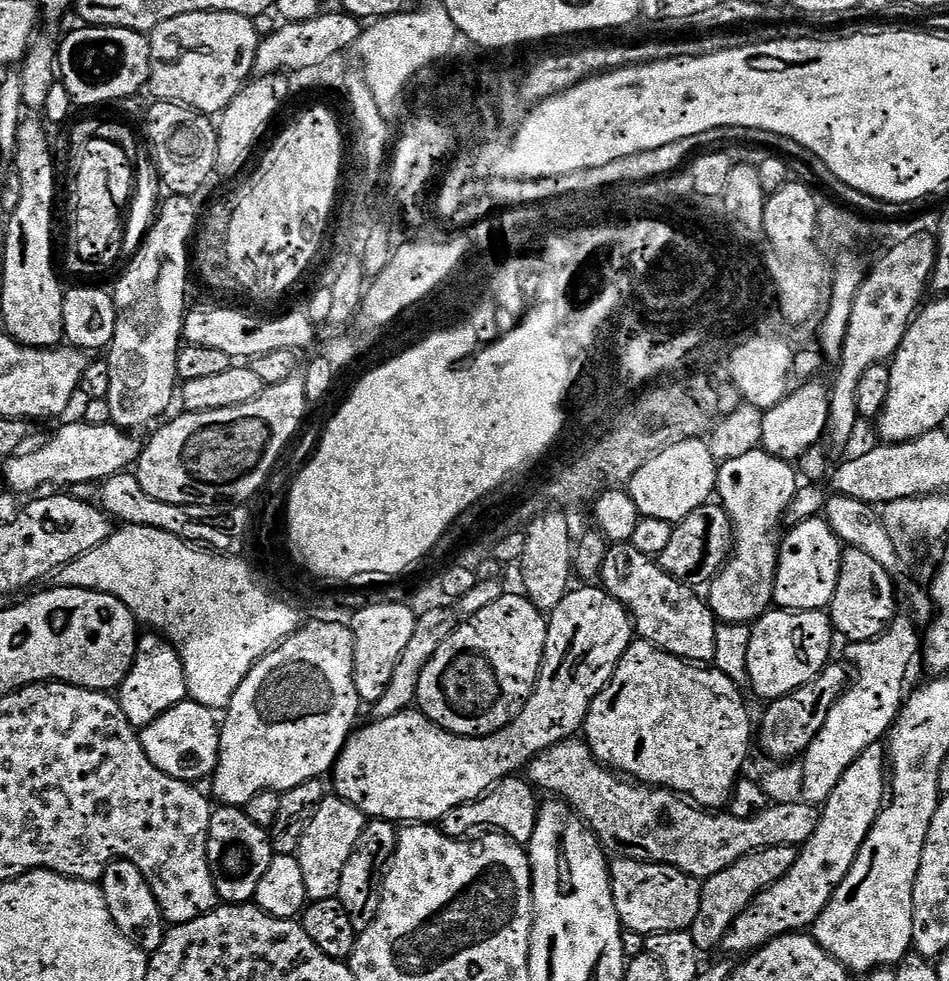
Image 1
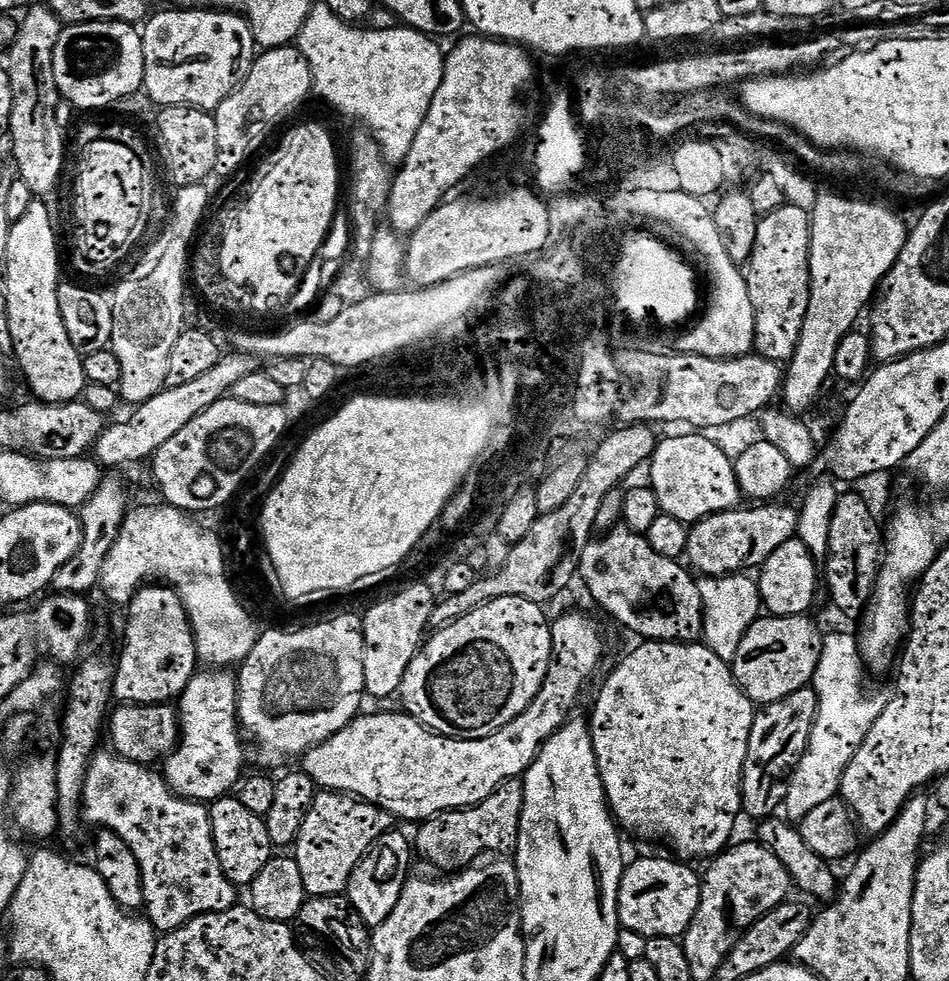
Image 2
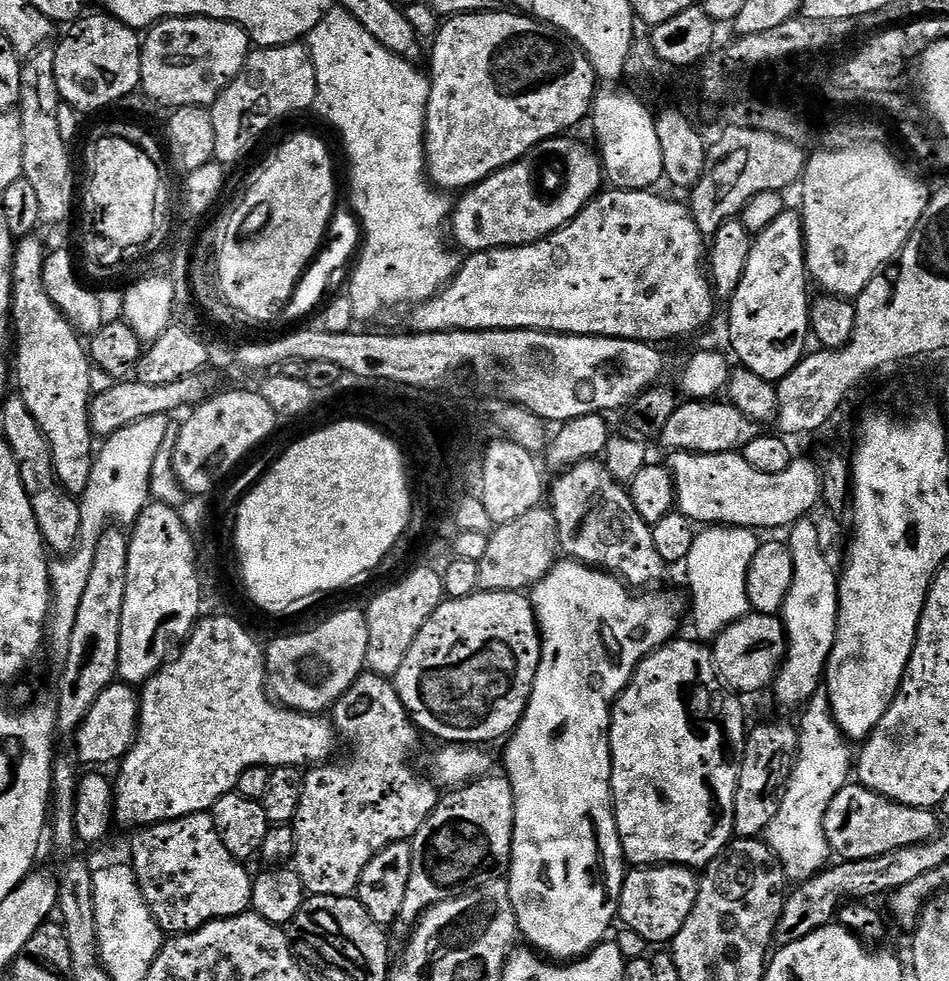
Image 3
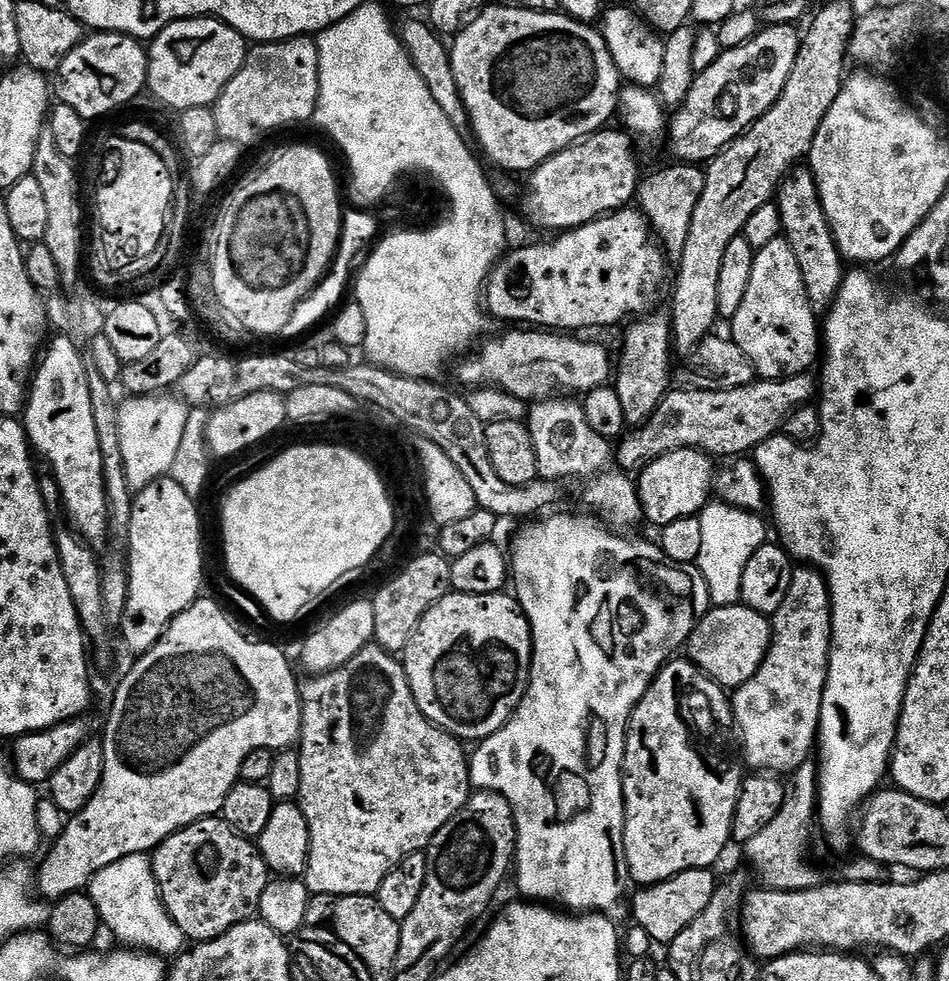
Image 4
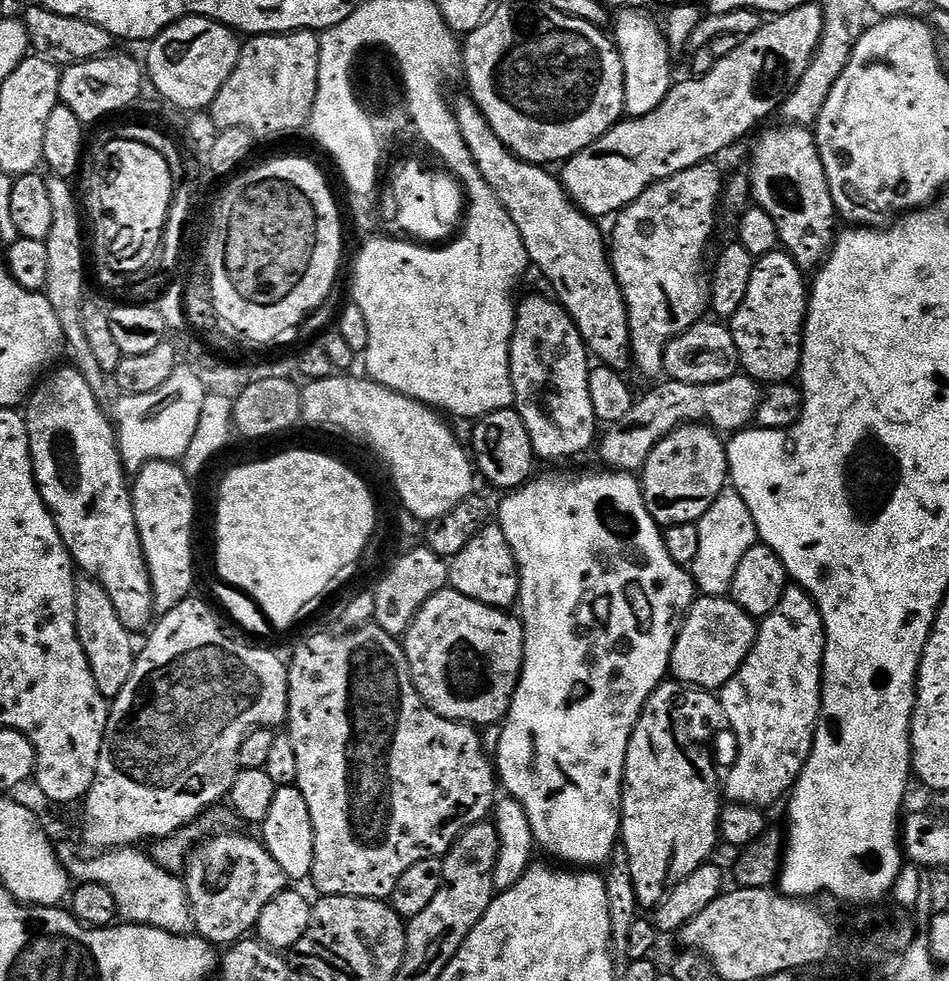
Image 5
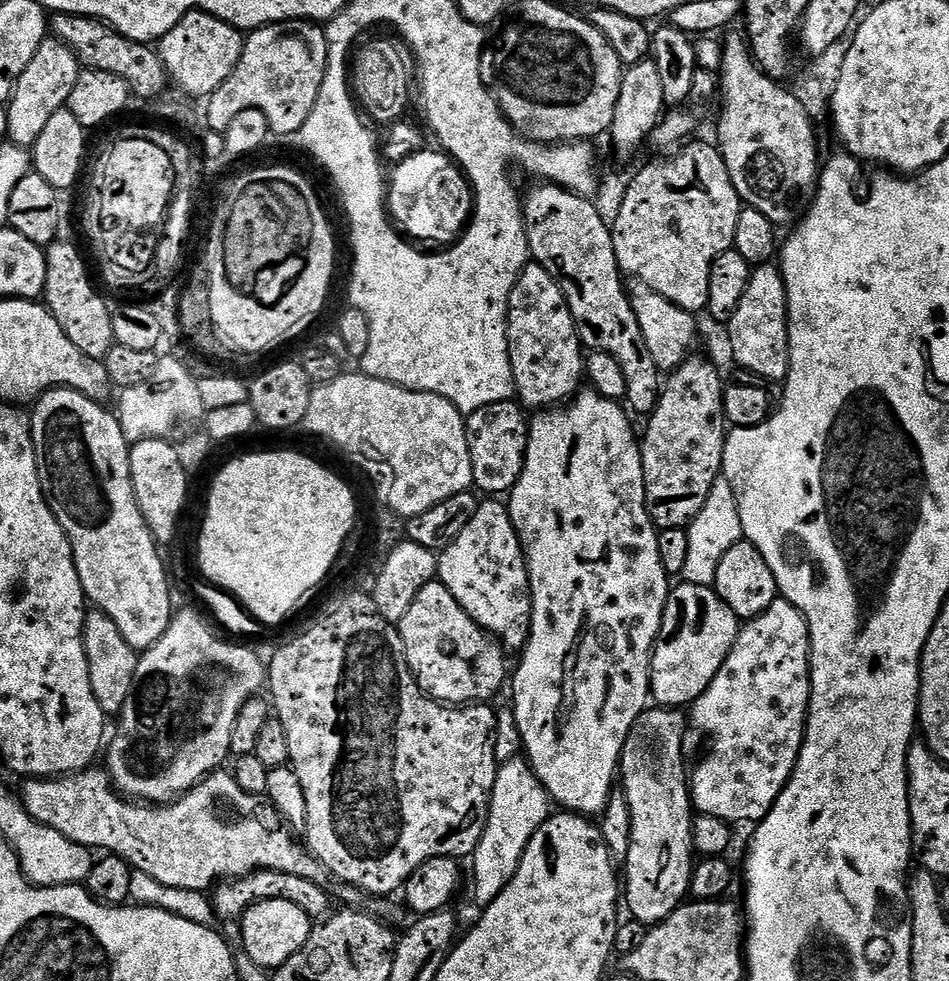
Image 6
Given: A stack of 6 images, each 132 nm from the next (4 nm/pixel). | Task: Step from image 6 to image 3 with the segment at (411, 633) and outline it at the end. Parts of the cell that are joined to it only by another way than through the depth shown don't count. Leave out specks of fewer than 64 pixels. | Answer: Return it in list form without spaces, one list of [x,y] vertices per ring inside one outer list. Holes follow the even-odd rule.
[[[477,590],[473,596],[466,598],[445,599],[444,603],[430,614],[426,626],[418,630],[418,638],[414,638],[414,646],[410,646],[410,654],[406,654],[406,662],[396,671],[394,683],[402,702],[406,706],[409,716],[412,717],[413,724],[420,729],[421,733],[437,736],[452,746],[484,746],[487,740],[503,741],[505,737],[516,731],[524,711],[528,709],[528,699],[532,693],[534,680],[538,674],[540,665],[540,625],[536,623],[536,612],[532,608],[531,599],[527,595],[519,592],[485,592]]]

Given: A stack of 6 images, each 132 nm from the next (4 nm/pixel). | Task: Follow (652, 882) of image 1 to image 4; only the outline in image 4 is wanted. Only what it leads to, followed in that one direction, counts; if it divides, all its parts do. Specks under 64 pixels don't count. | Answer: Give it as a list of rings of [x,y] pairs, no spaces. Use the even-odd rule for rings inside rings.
[[[695,868],[686,870],[674,878],[670,878],[661,884],[649,884],[641,887],[640,892],[632,900],[632,916],[634,924],[646,930],[646,934],[657,945],[667,946],[671,944],[706,906],[710,906],[710,898],[714,898],[718,876],[715,876],[712,868]]]

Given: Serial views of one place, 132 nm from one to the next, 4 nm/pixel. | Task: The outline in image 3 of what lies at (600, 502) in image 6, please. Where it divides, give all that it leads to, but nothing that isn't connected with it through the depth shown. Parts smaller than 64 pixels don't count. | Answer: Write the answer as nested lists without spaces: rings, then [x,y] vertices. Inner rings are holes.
[[[564,558],[553,566],[550,574],[546,574],[546,578],[539,580],[530,592],[532,608],[536,612],[536,623],[540,625],[540,665],[528,699],[528,709],[524,711],[524,717],[517,724],[516,731],[511,733],[507,741],[508,749],[504,752],[505,769],[503,768],[503,771],[514,790],[514,802],[516,803],[516,821],[512,835],[512,863],[506,869],[506,879],[512,905],[516,911],[519,935],[523,939],[525,936],[529,940],[525,941],[533,949],[539,950],[545,957],[556,962],[578,960],[587,952],[597,948],[599,944],[605,943],[609,939],[608,931],[611,930],[612,923],[617,923],[618,920],[620,895],[626,875],[626,861],[620,845],[620,835],[616,829],[616,814],[612,807],[612,747],[608,737],[612,725],[612,706],[617,696],[626,690],[638,665],[650,653],[657,652],[662,645],[669,643],[679,633],[676,631],[680,628],[680,619],[683,616],[685,619],[686,616],[686,596],[684,604],[682,593],[652,591],[656,590],[637,594],[619,576],[613,576],[610,572],[594,568],[591,564],[582,564],[578,560]]]

